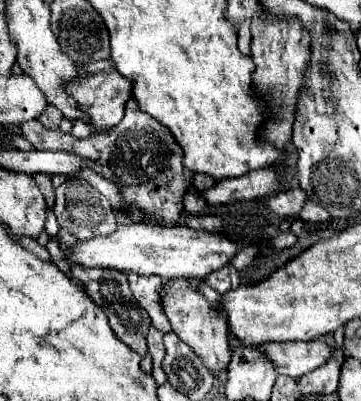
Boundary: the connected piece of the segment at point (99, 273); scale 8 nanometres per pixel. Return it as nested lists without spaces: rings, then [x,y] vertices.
[[[72,268],[70,276],[78,282],[82,282],[86,288],[86,294],[94,300],[94,304],[98,304],[106,312],[106,316],[110,318],[110,328],[114,330],[114,334],[124,344],[128,344],[134,352],[138,352],[140,356],[146,356],[146,352],[148,352],[146,334],[150,328],[150,320],[148,320],[148,314],[144,312],[144,308],[140,308],[136,304],[136,300],[132,300],[128,278],[122,272],[106,270],[106,268]]]

